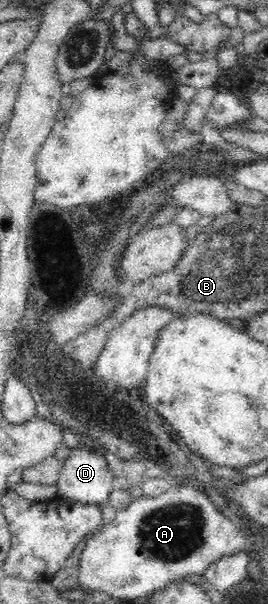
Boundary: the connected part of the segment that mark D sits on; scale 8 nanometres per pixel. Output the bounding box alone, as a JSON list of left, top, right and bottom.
[57,448,115,506]

